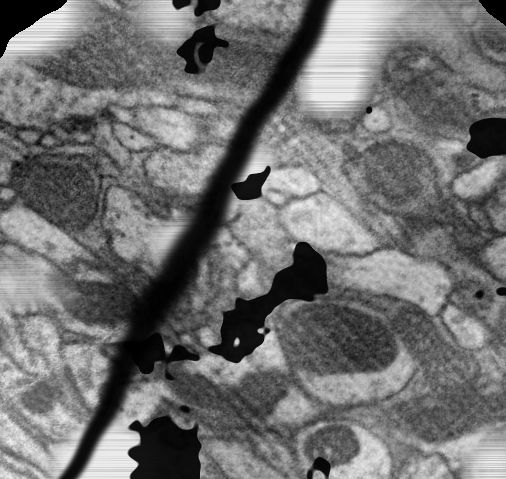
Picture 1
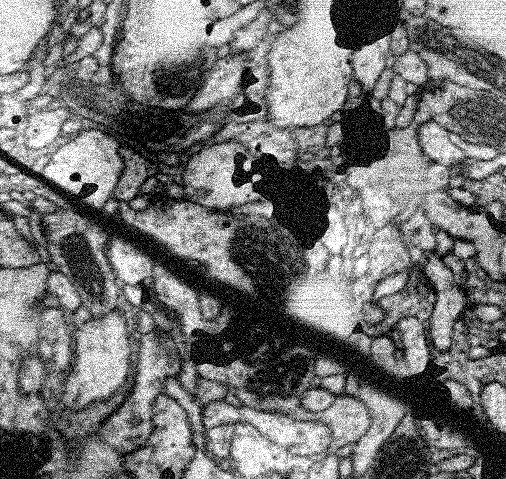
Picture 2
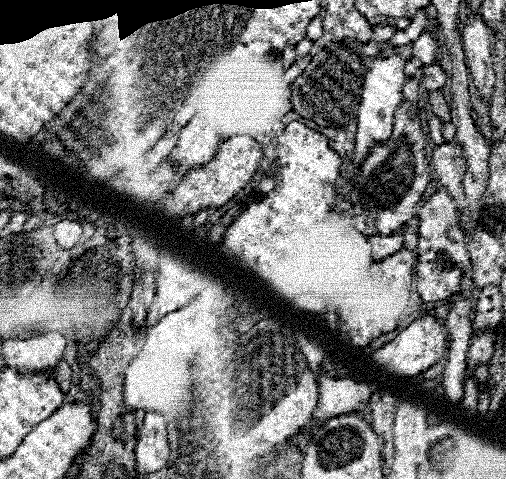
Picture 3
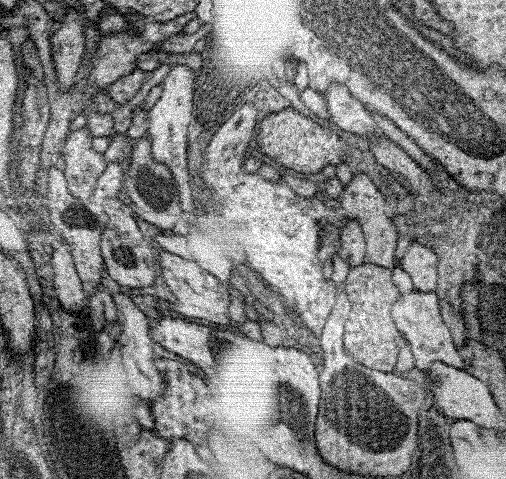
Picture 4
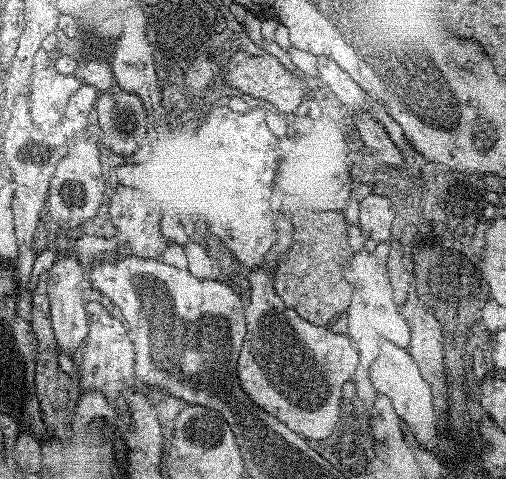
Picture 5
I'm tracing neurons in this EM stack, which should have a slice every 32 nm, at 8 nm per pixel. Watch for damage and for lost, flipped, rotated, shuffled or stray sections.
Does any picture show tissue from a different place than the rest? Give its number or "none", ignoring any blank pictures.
2

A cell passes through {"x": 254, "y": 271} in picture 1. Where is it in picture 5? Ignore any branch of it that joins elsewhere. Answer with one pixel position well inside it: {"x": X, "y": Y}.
{"x": 295, "y": 371}

